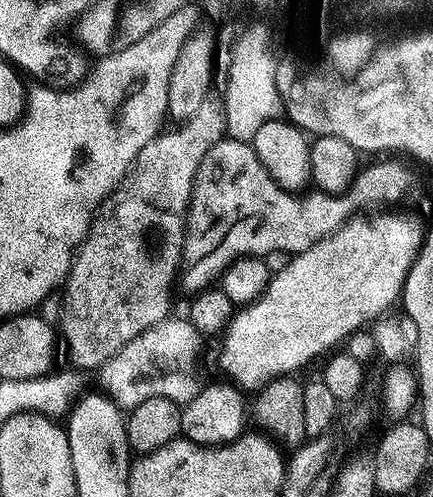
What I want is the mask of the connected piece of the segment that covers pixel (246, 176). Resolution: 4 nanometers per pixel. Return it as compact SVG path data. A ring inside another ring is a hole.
M221 140L214 143L206 152L206 156L202 160L202 164L198 168L196 177L192 179L192 196L188 200L188 209L186 211L186 229L191 234L212 234L214 232L230 232L230 228L238 228L234 226L236 222L248 222L244 224L248 230L248 242L240 242L238 248L245 250L249 256L263 255L264 251L284 250L289 254L301 254L306 248L310 248L315 242L321 242L324 238L330 237L338 227L343 226L349 218L353 217L357 212L365 206L365 211L372 212L377 208L392 208L395 202L400 202L412 190L416 178L412 175L412 170L404 162L399 162L399 157L388 156L385 162L376 162L380 160L372 160L368 167L361 169L357 176L351 182L350 188L345 190L343 194L325 194L323 190L315 188L309 189L307 192L297 196L295 193L282 189L272 177L268 175L262 168L262 164L258 160L251 145L247 141L244 142L228 142L229 140Z

